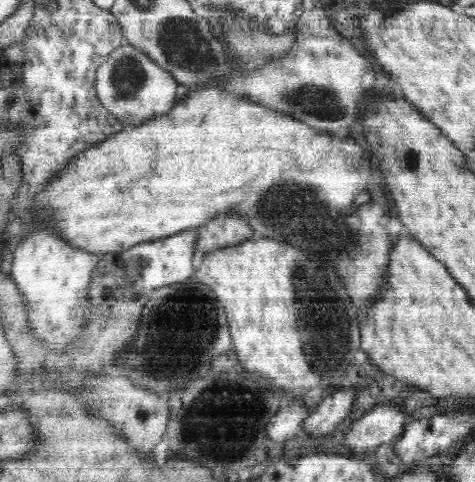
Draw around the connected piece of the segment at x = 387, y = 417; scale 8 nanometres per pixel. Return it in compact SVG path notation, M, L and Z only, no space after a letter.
M397 398L376 406L368 414L364 414L362 418L356 418L354 426L350 426L350 430L345 435L345 444L348 446L348 450L354 455L373 453L380 444L389 444L398 439L404 432L402 426L406 422L406 417L410 416L406 415L405 408L403 399Z

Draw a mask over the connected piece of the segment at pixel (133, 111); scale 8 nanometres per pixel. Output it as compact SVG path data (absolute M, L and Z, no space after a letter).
M131 44L120 45L99 66L95 80L95 89L99 101L104 108L108 109L127 128L138 127L155 116L170 112L179 101L176 96L179 82L172 78L163 68L160 68L147 54L139 51L139 48Z

